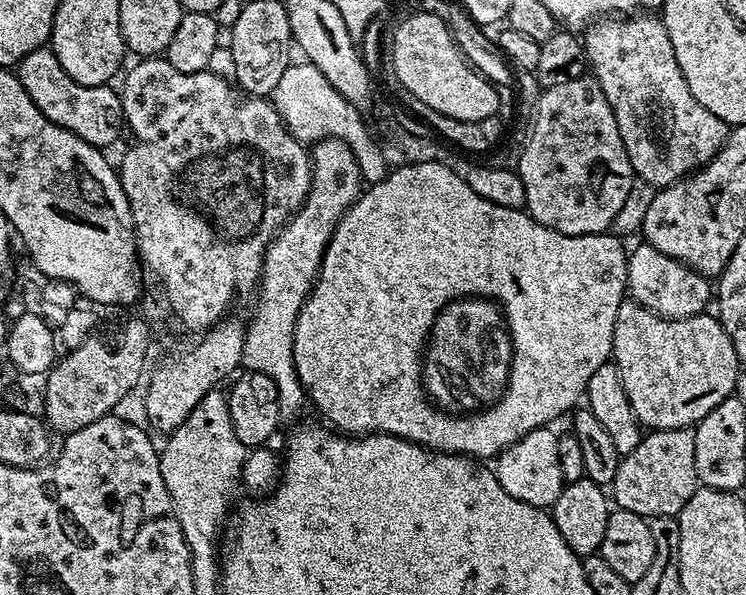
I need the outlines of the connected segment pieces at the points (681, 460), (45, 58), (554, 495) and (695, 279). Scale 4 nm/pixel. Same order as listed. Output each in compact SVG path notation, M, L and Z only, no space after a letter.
M662 428L644 435L621 455L618 474L614 474L610 485L611 499L615 507L645 518L679 517L698 487L694 462L695 431L692 428Z
M51 47L35 48L21 58L18 75L34 106L38 106L38 110L42 110L42 114L46 114L50 122L62 126L67 132L73 132L78 138L101 150L107 149L107 144L112 144L119 138L120 128L122 132L126 124L119 91L103 84L91 88L74 82L74 78L70 78L70 74L62 70Z
M548 426L530 430L518 442L514 442L506 451L495 457L494 460L496 477L502 486L502 490L506 490L506 494L510 494L530 506L545 510L551 509L552 504L558 498L558 494L564 489L566 483L562 474L562 466L558 462L558 442L560 441L560 436L557 433L552 433L552 430Z
M640 242L636 249L628 252L628 287L627 295L646 306L660 316L669 320L681 320L687 316L698 316L710 304L710 280L707 276L692 268L687 268L682 262L654 250L646 242Z

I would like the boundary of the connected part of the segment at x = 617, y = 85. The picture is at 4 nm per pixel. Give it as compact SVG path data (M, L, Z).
M628 14L623 18L601 18L588 25L582 39L584 42L584 55L590 65L591 75L602 86L602 90L614 110L614 118L618 122L618 134L622 134L622 142L626 146L626 154L632 163L632 171L639 179L641 176L646 183L656 184L657 189L666 188L668 185L676 183L677 180L683 180L685 176L691 176L696 169L709 164L720 153L720 149L728 141L730 125L722 118L710 114L710 110L706 110L706 106L702 106L702 102L698 102L698 98L694 98L694 94L690 94L690 86L682 74L682 66L678 66L678 58L674 58L674 46L670 46L670 34L659 15Z

